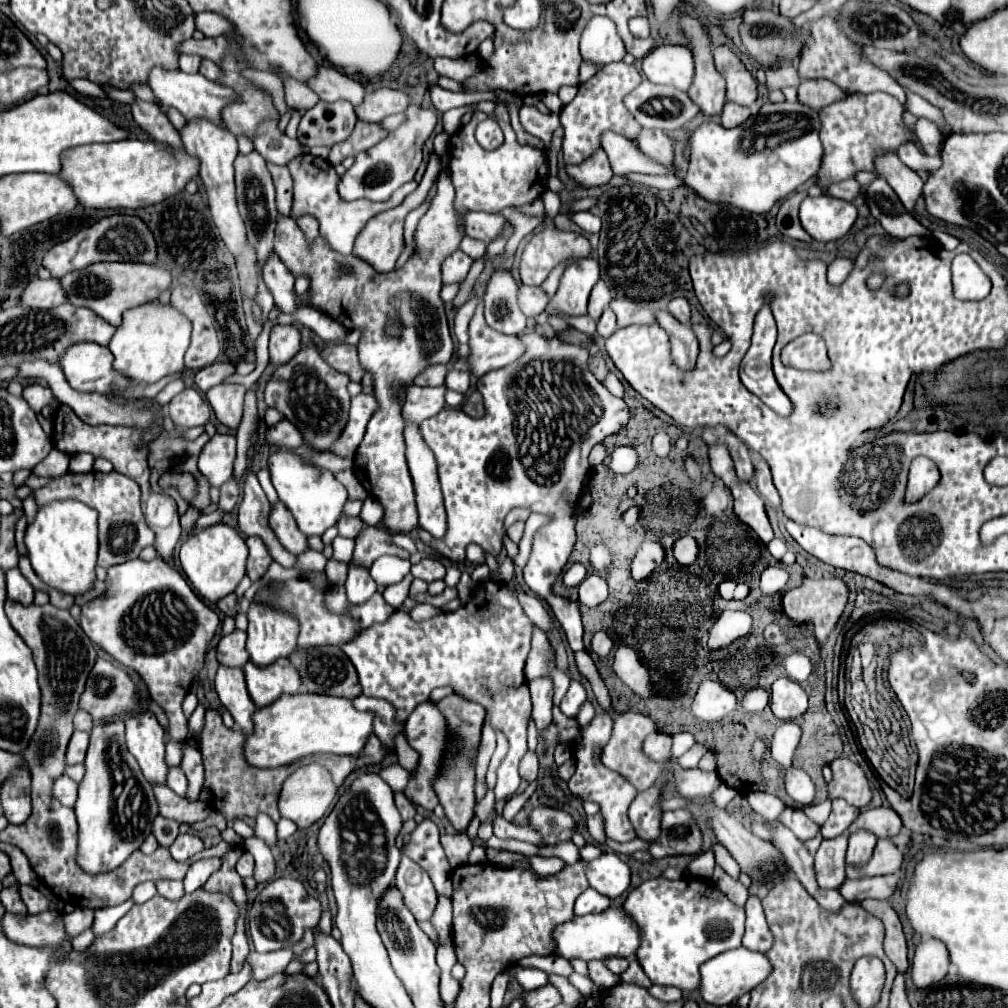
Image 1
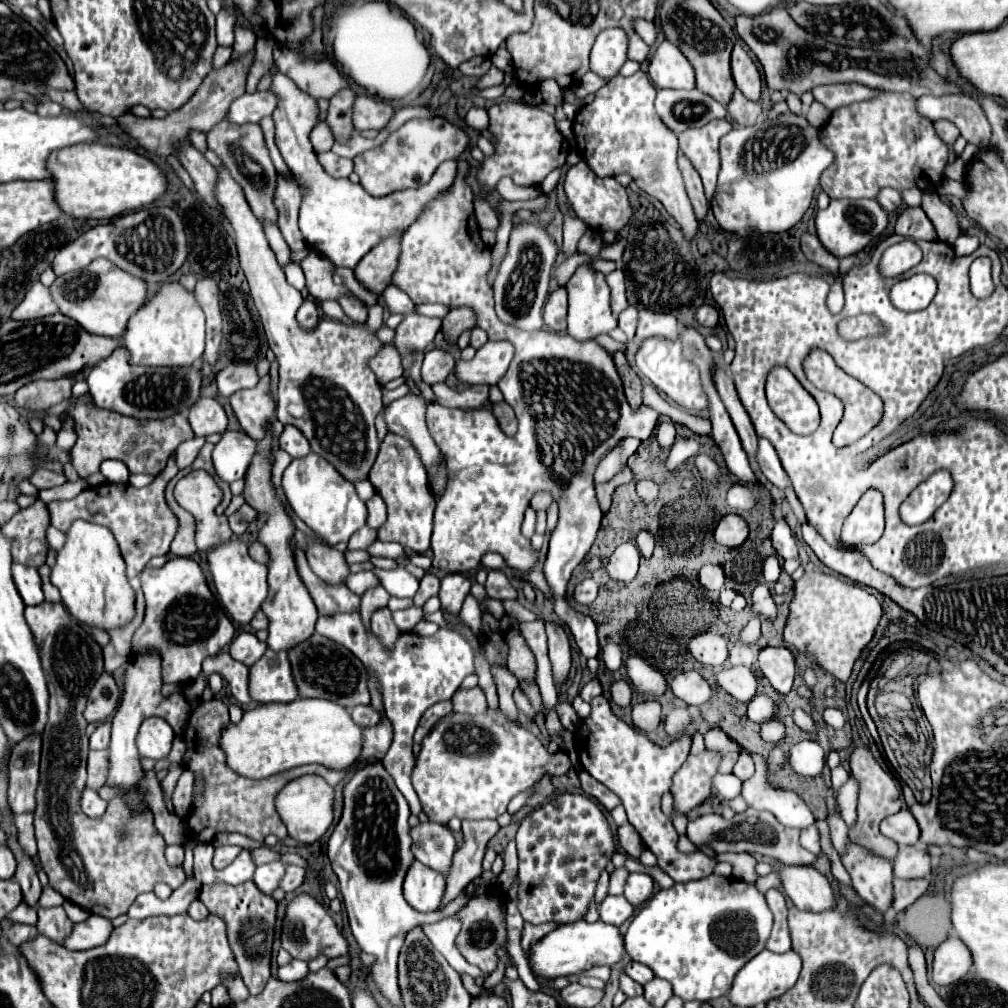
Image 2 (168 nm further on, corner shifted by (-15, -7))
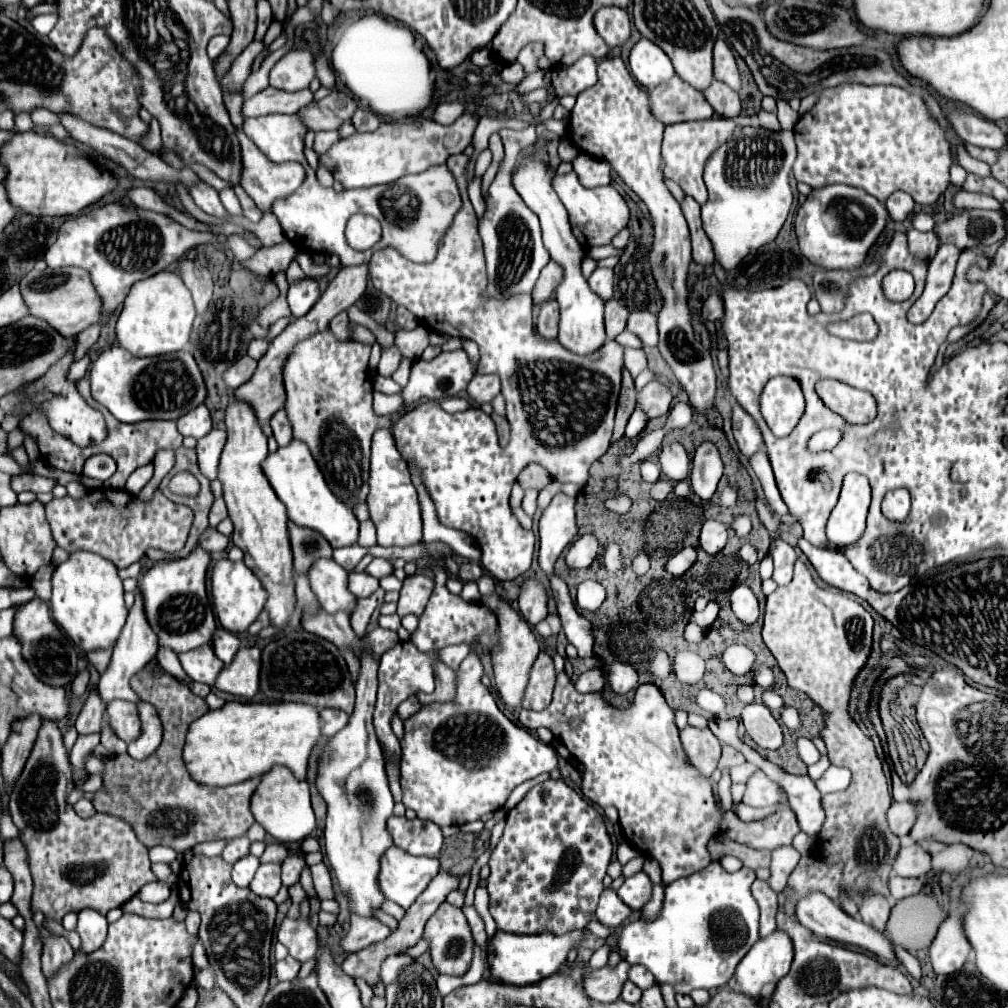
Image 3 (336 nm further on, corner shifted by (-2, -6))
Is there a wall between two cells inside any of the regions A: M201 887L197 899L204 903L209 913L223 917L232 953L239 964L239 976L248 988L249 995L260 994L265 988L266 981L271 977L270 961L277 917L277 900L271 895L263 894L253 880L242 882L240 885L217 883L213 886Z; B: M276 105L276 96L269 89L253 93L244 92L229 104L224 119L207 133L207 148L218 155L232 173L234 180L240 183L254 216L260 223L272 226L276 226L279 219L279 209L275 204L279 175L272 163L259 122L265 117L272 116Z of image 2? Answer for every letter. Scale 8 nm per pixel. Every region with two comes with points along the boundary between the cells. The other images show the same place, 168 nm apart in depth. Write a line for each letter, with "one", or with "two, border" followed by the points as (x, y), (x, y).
A: one
B: two, border (222, 119), (230, 125), (237, 126), (249, 122), (258, 123)

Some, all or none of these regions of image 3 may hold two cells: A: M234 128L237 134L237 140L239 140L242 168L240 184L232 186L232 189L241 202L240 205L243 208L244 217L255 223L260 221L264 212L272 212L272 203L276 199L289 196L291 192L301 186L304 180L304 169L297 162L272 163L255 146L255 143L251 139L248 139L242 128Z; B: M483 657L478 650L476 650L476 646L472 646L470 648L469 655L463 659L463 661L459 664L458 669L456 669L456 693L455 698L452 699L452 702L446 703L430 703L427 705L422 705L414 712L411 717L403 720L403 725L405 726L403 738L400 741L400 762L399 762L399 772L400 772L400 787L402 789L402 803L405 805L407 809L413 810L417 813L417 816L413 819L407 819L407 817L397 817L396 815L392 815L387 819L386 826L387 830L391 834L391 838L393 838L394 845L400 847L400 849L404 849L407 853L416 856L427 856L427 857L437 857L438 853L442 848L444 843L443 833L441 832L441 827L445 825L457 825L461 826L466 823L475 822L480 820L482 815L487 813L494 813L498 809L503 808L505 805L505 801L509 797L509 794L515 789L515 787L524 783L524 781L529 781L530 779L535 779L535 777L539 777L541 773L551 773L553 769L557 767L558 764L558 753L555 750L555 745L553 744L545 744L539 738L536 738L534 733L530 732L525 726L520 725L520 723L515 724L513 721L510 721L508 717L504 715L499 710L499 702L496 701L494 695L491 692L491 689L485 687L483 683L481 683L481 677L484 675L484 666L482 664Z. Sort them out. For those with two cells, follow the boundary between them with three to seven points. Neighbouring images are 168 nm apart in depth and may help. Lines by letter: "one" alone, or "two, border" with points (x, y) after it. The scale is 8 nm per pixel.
A: two, border (240, 183), (242, 189), (262, 213)
B: two, border (416, 817), (432, 820), (440, 827)

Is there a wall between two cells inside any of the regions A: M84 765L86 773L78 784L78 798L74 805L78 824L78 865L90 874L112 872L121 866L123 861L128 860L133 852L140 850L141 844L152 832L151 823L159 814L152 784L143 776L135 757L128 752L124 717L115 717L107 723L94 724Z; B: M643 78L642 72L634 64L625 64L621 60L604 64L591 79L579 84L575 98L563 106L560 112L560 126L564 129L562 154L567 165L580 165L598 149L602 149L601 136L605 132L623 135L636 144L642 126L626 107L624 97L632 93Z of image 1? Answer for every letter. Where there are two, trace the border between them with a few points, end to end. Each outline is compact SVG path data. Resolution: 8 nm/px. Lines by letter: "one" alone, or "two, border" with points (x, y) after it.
A: one
B: one

